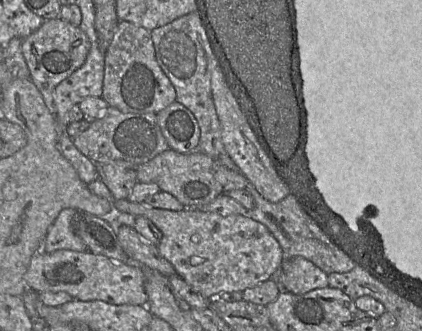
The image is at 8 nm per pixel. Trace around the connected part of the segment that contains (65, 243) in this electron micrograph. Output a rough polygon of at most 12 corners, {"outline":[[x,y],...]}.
{"outline":[[72,208],[60,211],[44,238],[44,253],[88,250],[74,232]]}

